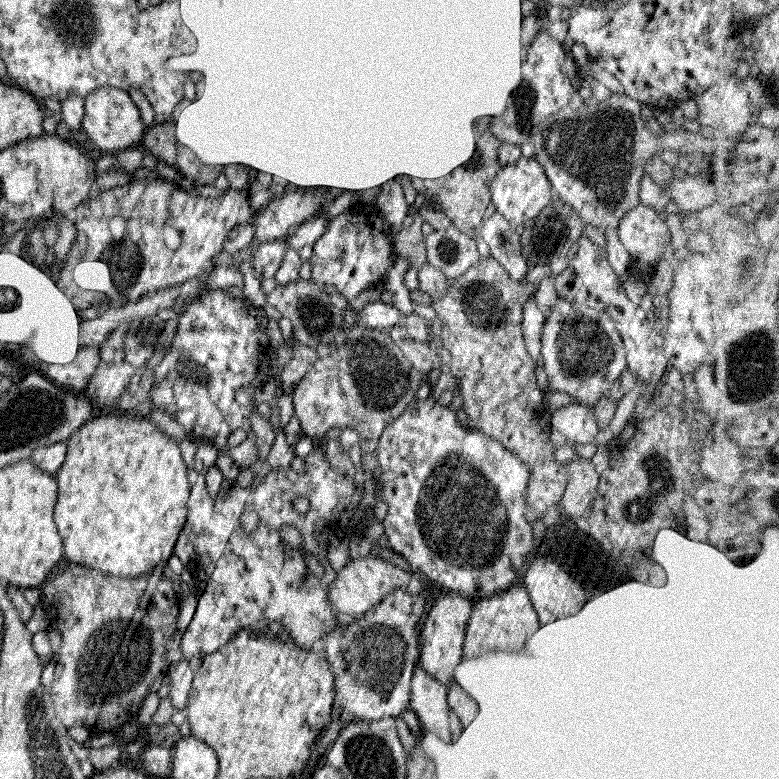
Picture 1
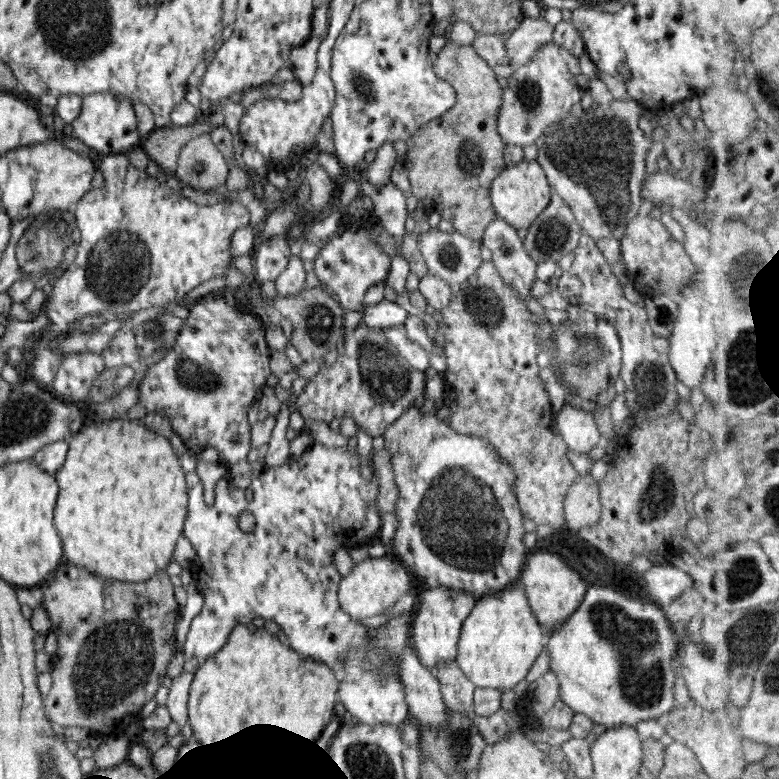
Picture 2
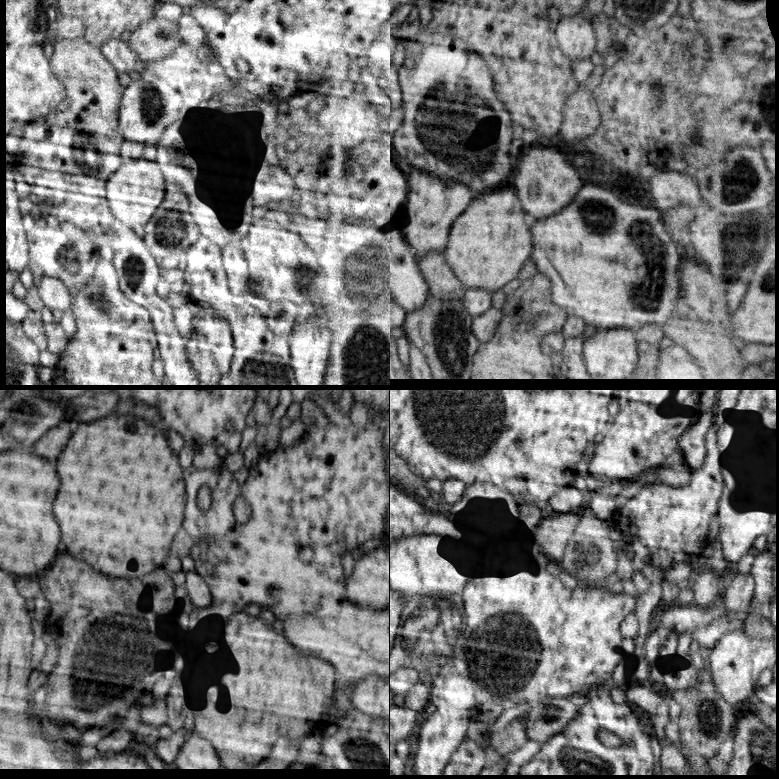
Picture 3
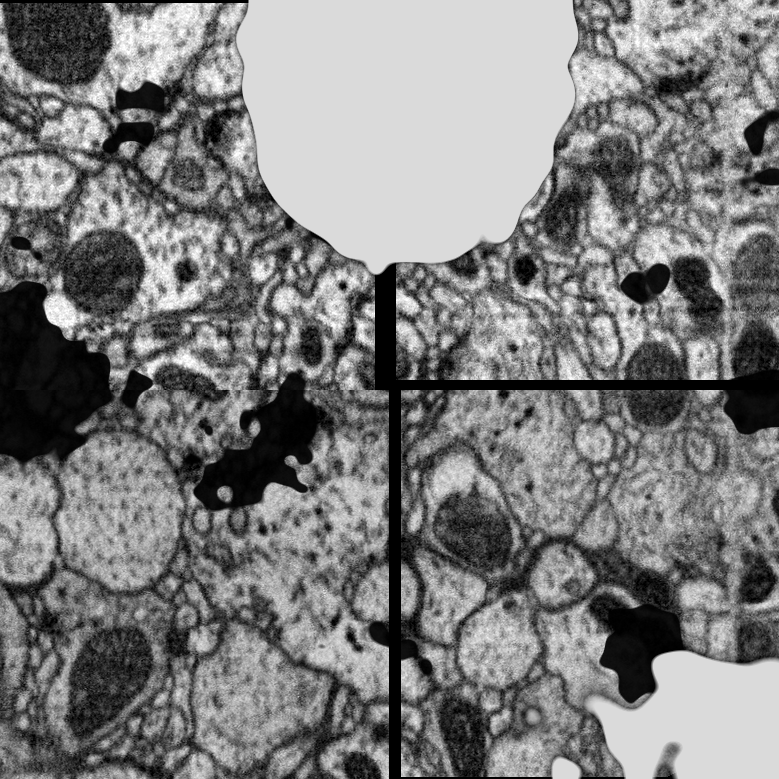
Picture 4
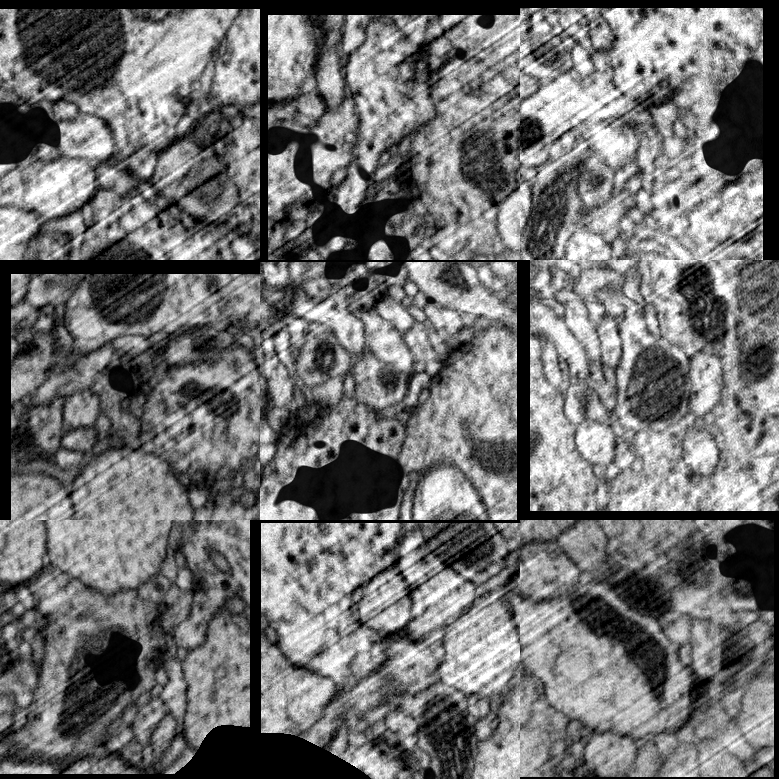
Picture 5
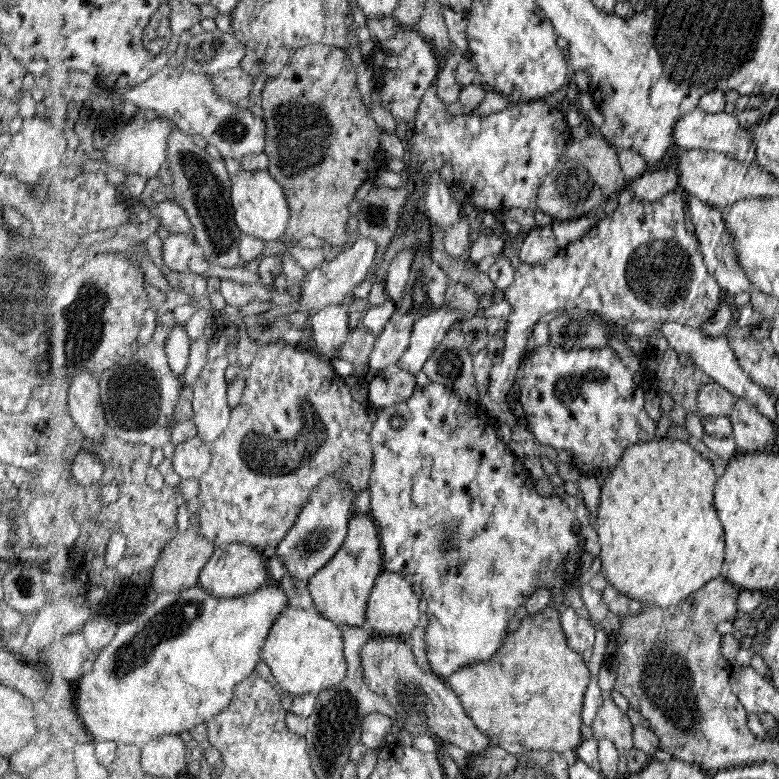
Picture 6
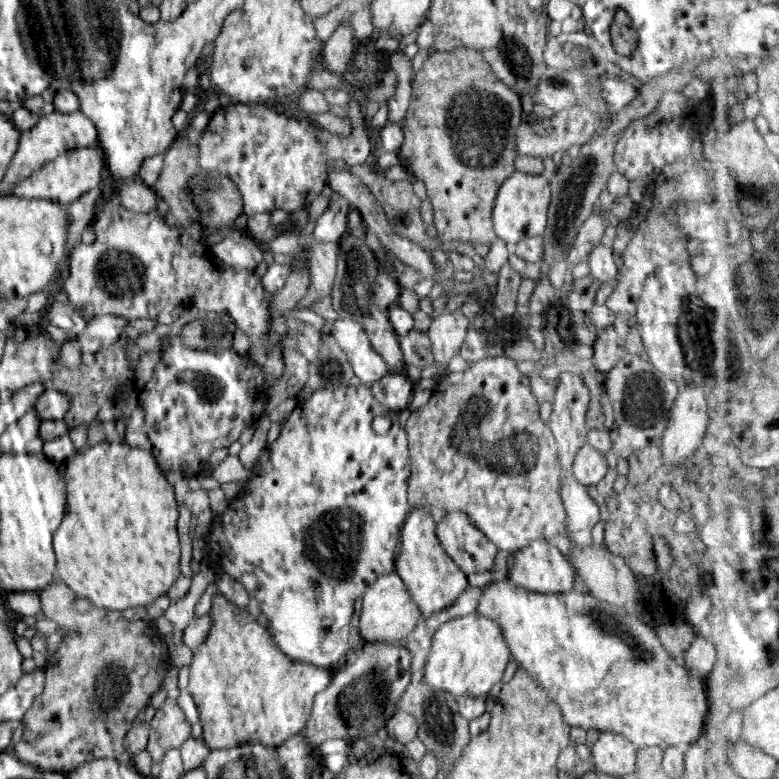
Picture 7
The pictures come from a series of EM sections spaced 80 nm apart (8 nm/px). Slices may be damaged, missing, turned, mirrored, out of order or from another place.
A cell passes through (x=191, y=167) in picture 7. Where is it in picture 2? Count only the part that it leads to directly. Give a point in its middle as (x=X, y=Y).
(x=164, y=145)

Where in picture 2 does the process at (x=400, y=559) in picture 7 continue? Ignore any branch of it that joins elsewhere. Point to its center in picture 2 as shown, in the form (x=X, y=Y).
(x=435, y=633)

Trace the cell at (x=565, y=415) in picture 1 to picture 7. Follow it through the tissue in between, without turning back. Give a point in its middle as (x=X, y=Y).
(x=589, y=466)

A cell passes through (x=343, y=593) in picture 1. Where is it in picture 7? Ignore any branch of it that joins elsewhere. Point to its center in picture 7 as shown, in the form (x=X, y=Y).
(x=388, y=615)

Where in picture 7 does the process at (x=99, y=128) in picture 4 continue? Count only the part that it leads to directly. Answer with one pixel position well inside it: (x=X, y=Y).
(x=56, y=133)

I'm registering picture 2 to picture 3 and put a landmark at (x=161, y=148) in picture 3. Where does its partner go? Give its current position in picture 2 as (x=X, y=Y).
(x=545, y=153)

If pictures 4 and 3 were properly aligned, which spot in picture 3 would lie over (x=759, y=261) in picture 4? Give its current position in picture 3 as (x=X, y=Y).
(x=369, y=266)

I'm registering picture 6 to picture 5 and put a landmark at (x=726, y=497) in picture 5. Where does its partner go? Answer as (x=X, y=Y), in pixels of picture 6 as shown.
(x=62, y=506)

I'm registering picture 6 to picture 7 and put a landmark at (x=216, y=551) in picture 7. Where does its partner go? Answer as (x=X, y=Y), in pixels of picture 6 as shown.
(x=562, y=551)

